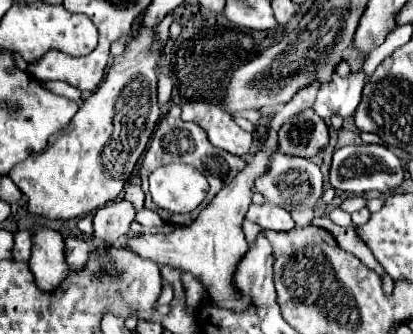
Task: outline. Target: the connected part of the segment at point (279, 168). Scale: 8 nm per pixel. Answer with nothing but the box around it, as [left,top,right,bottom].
[255,152,323,210]

